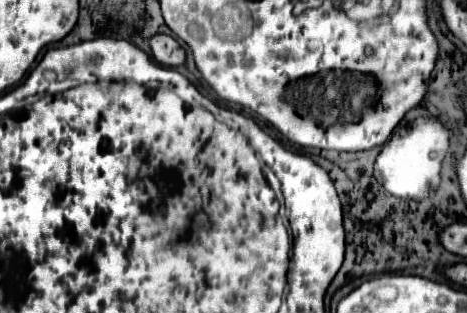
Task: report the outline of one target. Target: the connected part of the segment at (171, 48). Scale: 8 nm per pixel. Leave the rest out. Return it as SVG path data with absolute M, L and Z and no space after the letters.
M159 33L159 35L151 37L149 45L151 45L151 53L153 53L155 61L161 63L161 65L179 67L179 65L185 63L185 53L173 37Z

